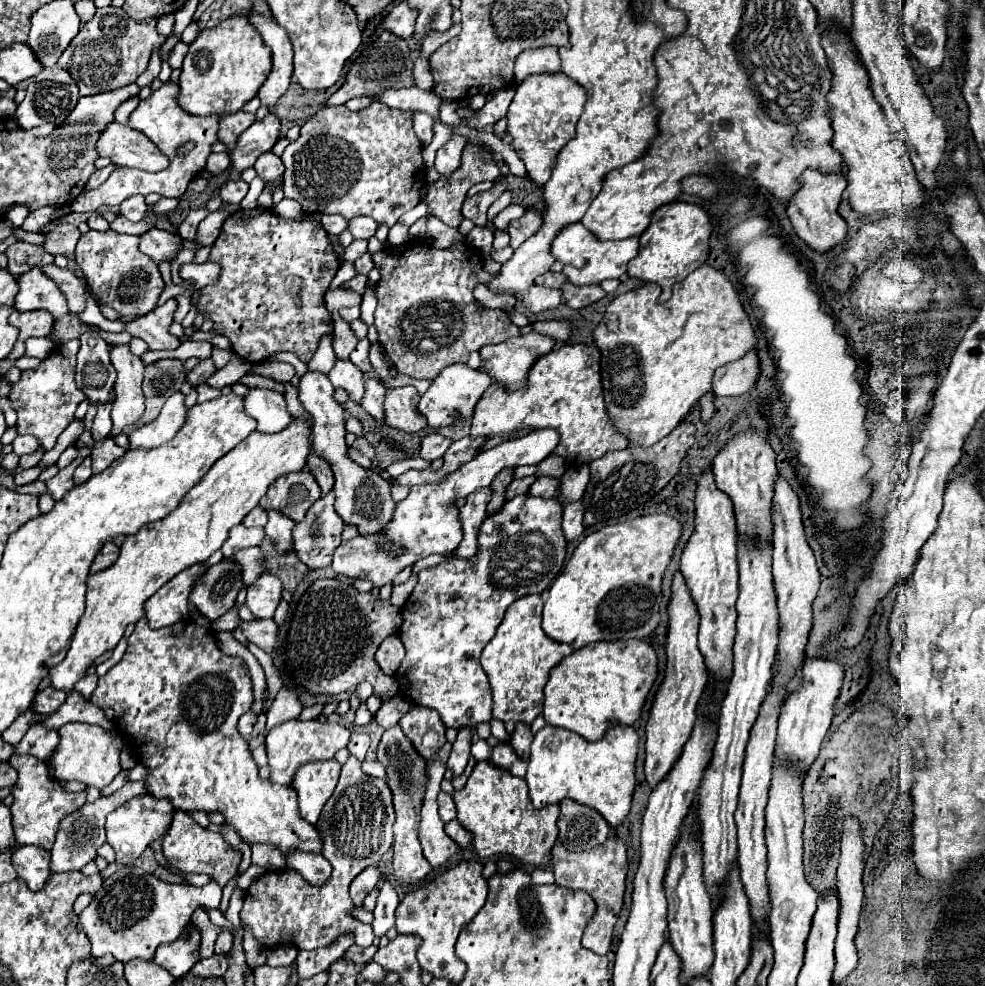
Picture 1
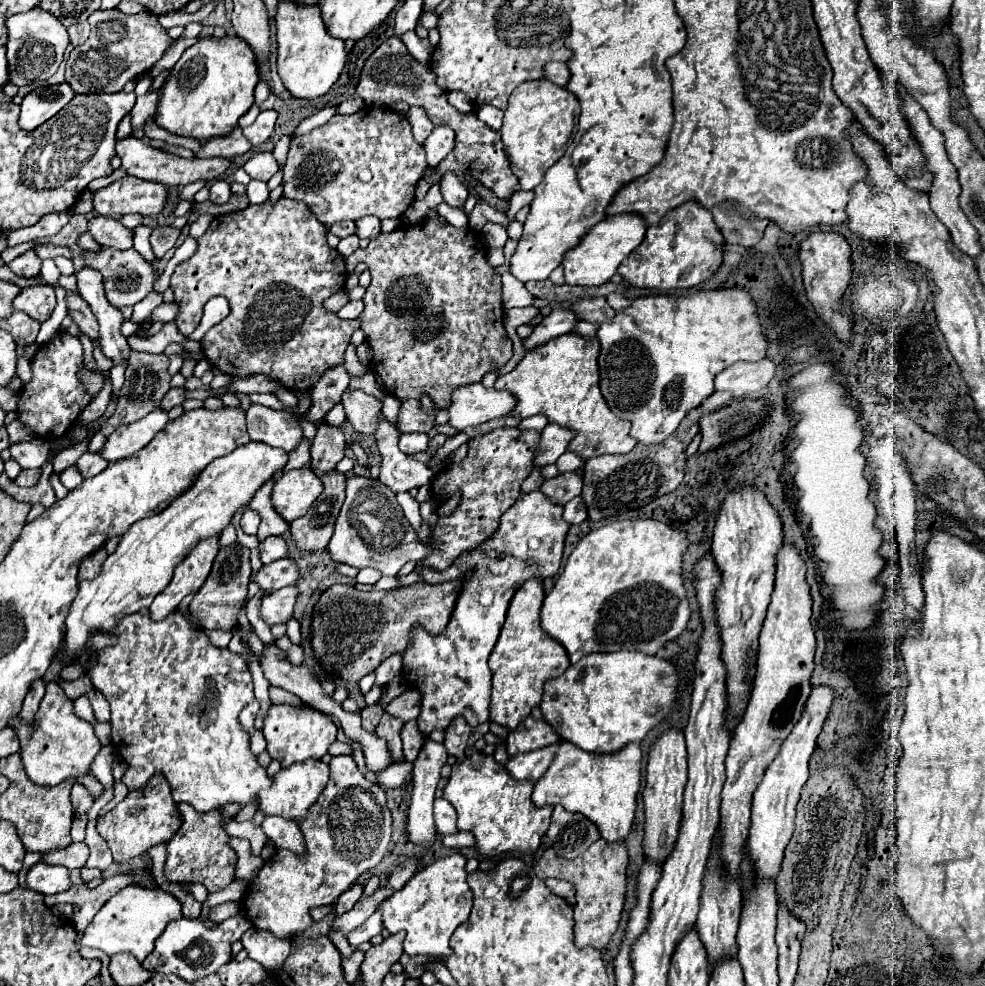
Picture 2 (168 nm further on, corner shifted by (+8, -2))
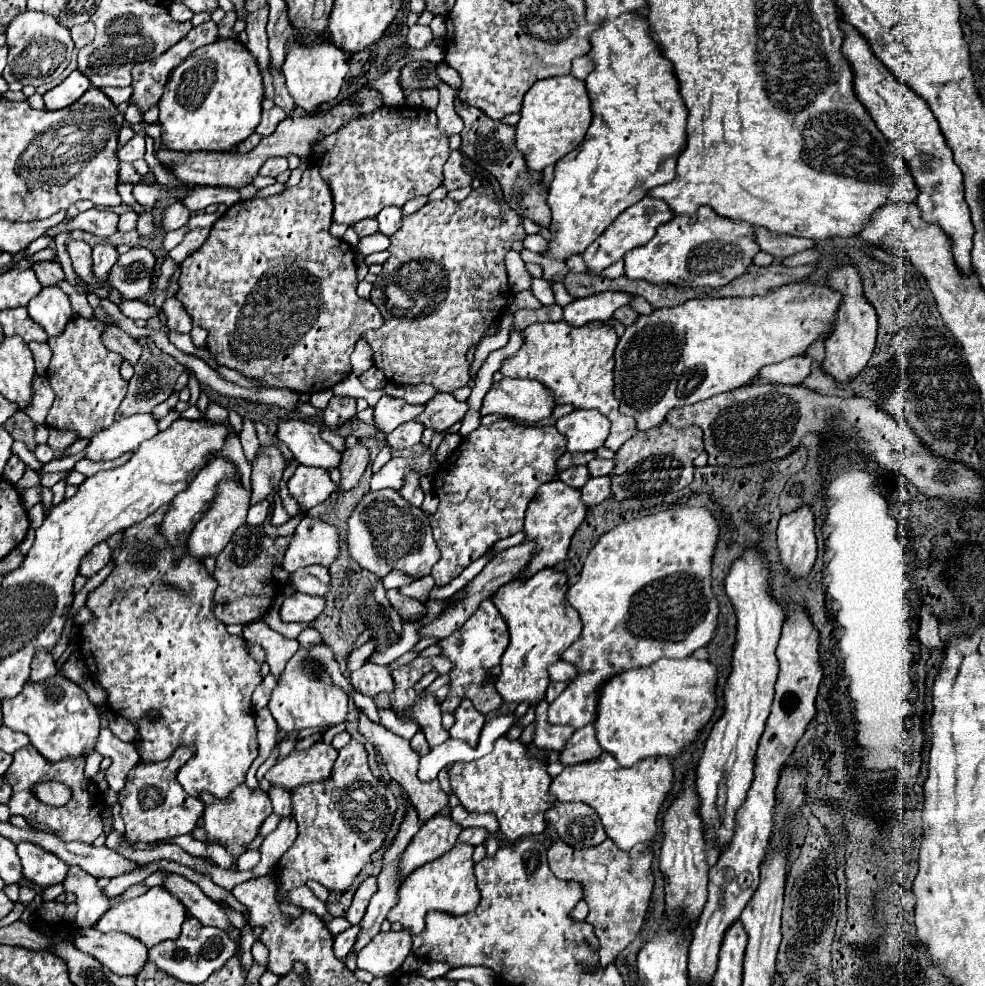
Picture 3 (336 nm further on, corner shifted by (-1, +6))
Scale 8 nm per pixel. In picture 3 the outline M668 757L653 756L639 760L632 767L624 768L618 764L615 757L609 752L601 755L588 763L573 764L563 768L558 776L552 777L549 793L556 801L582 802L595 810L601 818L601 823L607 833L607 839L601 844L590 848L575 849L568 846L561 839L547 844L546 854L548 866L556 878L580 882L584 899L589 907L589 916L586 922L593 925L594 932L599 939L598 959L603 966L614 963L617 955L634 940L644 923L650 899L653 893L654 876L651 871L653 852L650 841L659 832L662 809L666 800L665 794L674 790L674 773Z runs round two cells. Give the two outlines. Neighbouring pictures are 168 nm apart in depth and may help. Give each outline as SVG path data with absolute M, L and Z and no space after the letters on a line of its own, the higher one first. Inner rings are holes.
M609 752L588 763L573 764L552 777L549 793L556 801L582 802L595 810L609 839L620 850L630 850L640 843L650 842L659 832L665 794L674 790L674 773L668 757L653 756L639 760L632 767L624 768Z
M609 837L601 844L590 848L575 849L565 844L561 839L547 844L548 866L553 875L556 878L576 881L581 884L584 899L589 907L589 916L587 916L586 922L593 925L594 932L597 939L599 939L598 959L600 959L600 963L603 966L614 963L617 955L634 940L636 934L640 932L641 925L644 923L654 889L654 876L651 871L654 856L650 845L650 842L640 843L630 848L630 850L620 850Z

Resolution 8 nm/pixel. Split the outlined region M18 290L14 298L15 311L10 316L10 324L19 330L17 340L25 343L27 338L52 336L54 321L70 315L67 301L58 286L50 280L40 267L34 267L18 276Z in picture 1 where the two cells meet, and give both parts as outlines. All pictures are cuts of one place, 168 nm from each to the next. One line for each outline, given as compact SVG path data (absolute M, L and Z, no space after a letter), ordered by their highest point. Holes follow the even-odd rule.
M34 267L18 276L18 290L14 298L15 311L44 310L58 322L70 315L67 301L58 286L50 280L40 267Z
M41 309L27 312L14 311L9 321L19 330L17 340L25 343L27 338L52 336L55 320L51 314Z

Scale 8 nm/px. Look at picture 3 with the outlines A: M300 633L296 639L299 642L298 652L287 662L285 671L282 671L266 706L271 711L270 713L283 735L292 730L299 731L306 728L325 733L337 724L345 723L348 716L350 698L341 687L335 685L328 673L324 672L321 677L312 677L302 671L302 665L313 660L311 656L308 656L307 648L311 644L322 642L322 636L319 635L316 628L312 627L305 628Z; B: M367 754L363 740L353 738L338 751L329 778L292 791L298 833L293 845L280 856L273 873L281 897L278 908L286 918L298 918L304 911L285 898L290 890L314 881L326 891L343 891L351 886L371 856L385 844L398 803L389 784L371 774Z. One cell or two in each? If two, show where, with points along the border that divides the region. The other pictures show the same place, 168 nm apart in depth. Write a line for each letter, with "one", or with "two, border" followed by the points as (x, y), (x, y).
A: one
B: one

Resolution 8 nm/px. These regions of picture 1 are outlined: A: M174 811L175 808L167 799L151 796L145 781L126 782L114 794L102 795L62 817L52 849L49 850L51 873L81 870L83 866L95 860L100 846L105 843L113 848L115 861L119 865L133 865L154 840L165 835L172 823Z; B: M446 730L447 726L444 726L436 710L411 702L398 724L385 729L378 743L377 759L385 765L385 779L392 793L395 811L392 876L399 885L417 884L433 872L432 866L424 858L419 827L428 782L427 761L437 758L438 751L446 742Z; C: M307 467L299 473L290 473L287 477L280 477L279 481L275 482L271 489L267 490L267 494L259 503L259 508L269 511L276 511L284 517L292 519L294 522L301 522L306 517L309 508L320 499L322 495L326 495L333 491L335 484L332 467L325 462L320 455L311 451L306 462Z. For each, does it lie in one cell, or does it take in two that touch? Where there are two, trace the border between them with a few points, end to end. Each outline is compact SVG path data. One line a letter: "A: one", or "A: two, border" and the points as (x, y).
A: two, border (149, 793), (135, 795), (114, 809), (105, 818), (104, 832), (107, 842)
B: two, border (398, 724), (415, 749), (427, 760)
C: two, border (306, 468), (312, 474), (323, 494)

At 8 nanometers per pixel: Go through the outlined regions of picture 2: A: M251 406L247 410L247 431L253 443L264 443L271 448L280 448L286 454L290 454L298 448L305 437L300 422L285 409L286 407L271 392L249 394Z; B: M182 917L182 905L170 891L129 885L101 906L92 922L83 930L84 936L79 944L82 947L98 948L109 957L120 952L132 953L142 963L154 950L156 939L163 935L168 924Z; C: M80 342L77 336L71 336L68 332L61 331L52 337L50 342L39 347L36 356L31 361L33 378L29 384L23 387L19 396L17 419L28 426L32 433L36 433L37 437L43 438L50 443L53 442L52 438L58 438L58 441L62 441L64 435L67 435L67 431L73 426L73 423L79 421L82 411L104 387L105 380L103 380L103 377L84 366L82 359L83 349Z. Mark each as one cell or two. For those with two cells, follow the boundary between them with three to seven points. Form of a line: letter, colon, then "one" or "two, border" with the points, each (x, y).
A: two, border (252, 404), (256, 402), (273, 409), (284, 409)
B: one
C: two, border (83, 365), (78, 371), (78, 377), (84, 388), (94, 395)

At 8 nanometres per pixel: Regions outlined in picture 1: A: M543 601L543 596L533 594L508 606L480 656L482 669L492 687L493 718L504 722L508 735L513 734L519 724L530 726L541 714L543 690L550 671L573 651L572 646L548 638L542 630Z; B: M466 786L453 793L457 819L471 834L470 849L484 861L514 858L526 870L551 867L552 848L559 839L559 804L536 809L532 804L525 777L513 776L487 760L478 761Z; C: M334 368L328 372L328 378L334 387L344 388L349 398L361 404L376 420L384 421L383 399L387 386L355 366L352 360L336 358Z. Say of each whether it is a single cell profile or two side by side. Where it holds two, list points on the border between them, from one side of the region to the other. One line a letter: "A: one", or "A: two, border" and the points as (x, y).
A: one
B: one
C: two, border (363, 372), (363, 388), (361, 403)

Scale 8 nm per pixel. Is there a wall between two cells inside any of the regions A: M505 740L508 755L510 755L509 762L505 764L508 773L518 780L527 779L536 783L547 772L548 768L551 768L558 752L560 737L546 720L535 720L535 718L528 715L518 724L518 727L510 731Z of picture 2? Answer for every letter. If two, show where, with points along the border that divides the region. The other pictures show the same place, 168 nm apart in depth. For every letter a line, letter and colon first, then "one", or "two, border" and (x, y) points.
A: two, border (557, 742), (526, 751), (523, 754), (510, 756)

